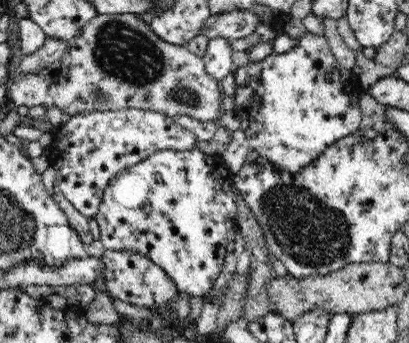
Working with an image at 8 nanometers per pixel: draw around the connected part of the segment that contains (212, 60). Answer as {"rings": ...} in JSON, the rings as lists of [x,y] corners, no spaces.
{"rings":[[[222,36],[210,38],[206,53],[201,57],[206,64],[208,73],[216,78],[218,82],[226,77],[230,71],[236,70],[232,61],[235,51],[230,41],[231,39]]]}

